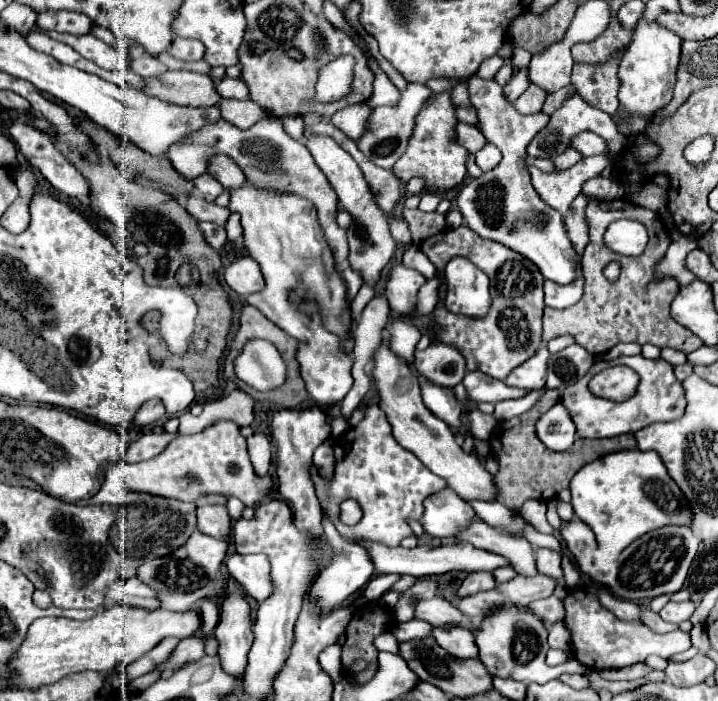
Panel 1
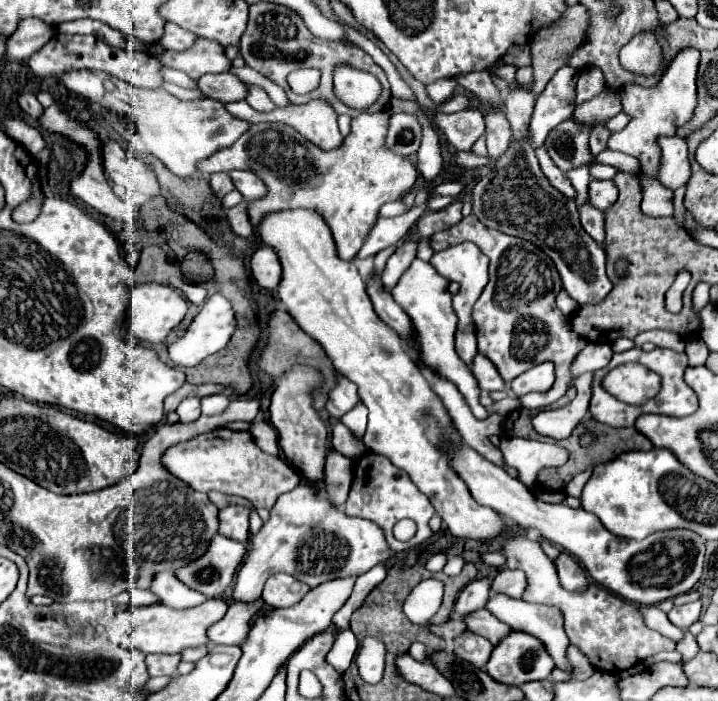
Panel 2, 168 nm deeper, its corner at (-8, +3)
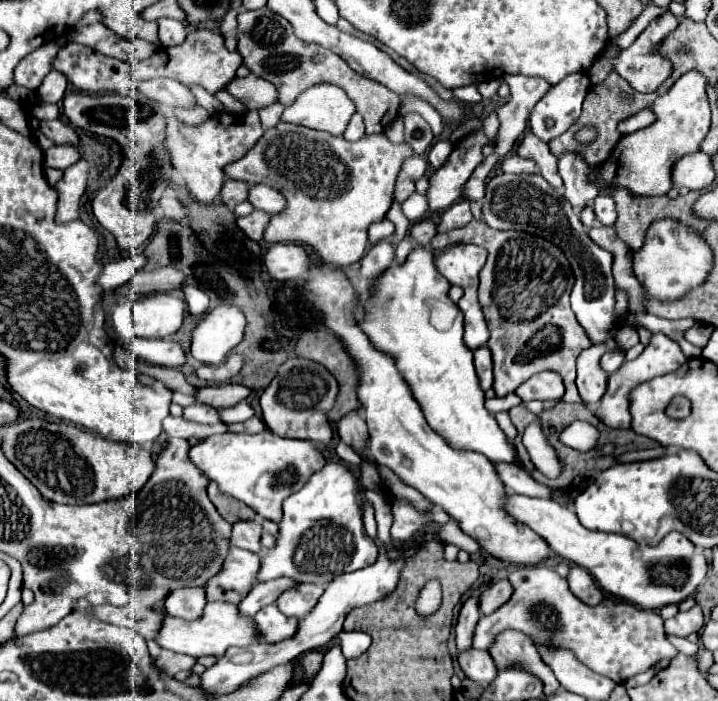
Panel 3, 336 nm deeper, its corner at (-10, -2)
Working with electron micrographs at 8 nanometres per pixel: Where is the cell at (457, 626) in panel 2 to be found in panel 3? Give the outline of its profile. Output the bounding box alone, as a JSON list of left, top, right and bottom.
[474,565,678,683]

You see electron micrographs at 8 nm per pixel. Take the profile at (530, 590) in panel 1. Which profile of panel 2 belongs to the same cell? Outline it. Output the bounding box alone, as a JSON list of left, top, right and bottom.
[492,570,526,598]

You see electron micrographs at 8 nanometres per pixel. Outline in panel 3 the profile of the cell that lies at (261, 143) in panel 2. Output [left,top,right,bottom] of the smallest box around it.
[224,123,412,267]

